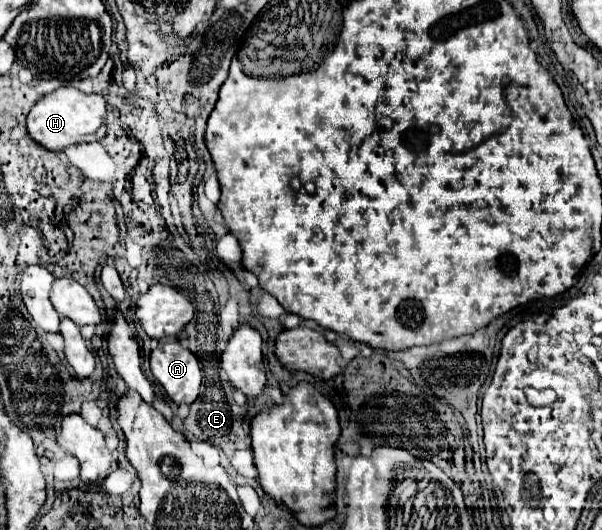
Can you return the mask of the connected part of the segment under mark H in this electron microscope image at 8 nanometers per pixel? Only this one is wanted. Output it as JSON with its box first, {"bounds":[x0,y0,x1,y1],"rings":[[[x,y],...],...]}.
{"bounds":[27,87,107,153],"rings":[[[59,87],[57,91],[41,97],[33,105],[33,109],[27,115],[27,131],[45,149],[59,153],[69,145],[103,141],[107,135],[105,117],[107,101],[103,99],[103,95],[87,95],[75,87]]]}

